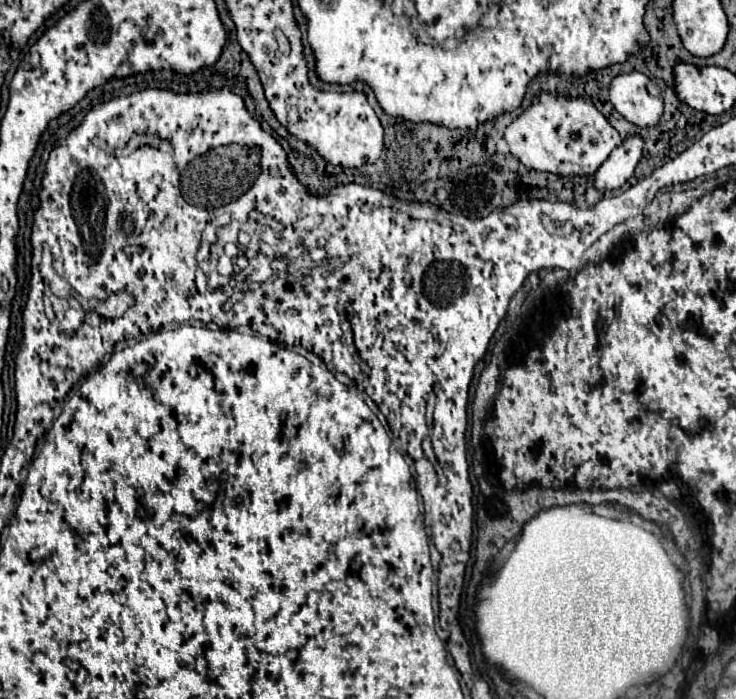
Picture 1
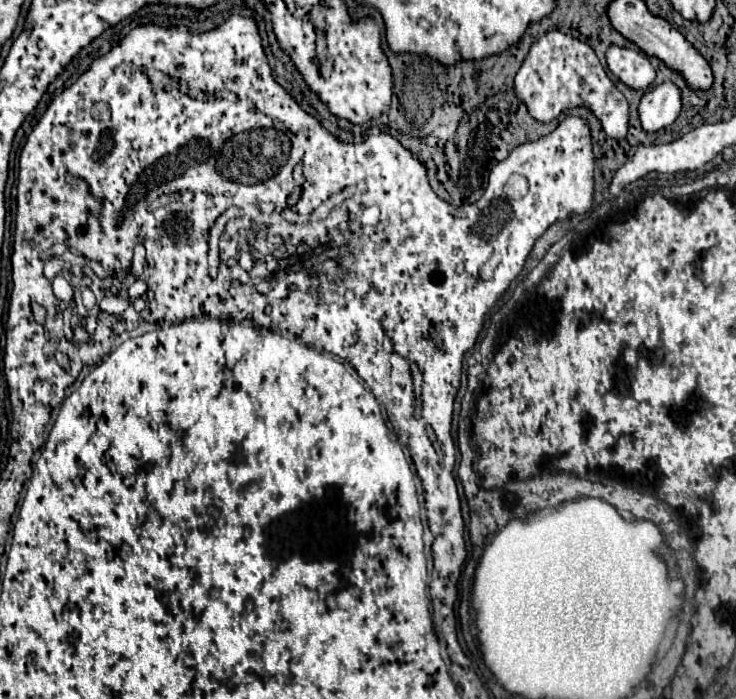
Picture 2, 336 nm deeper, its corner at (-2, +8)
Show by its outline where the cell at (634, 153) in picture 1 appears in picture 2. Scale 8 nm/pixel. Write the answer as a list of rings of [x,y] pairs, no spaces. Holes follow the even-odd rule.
[[[663,81],[661,85],[651,87],[641,97],[639,117],[643,129],[649,133],[671,125],[679,113],[681,113],[681,89],[671,81]]]

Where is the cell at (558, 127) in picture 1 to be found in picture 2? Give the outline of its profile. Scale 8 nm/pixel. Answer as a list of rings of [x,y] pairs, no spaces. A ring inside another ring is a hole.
[[[547,31],[531,45],[521,69],[517,71],[515,93],[537,121],[551,121],[569,107],[585,105],[597,115],[609,137],[623,139],[627,135],[629,103],[625,95],[609,79],[595,51],[587,43],[561,31]]]

